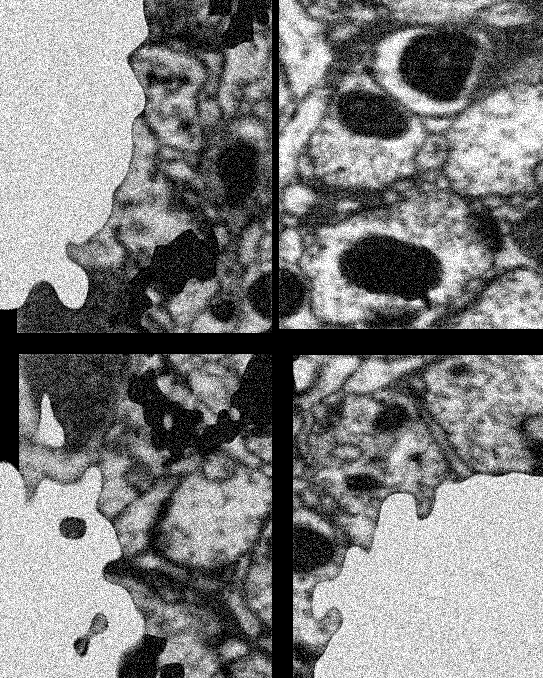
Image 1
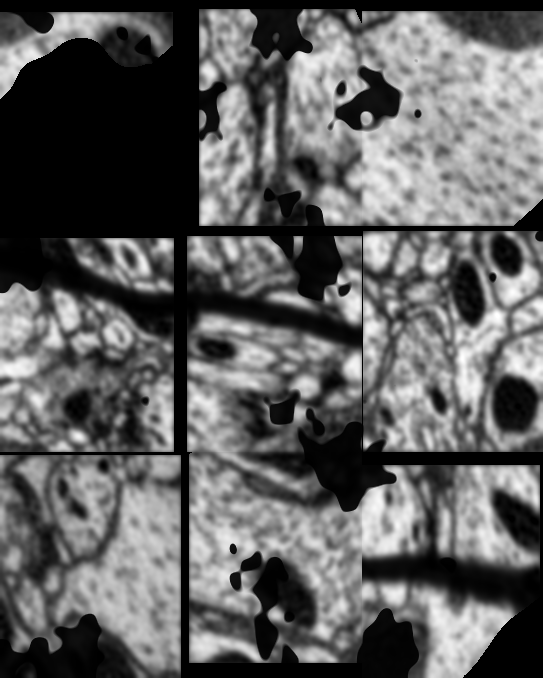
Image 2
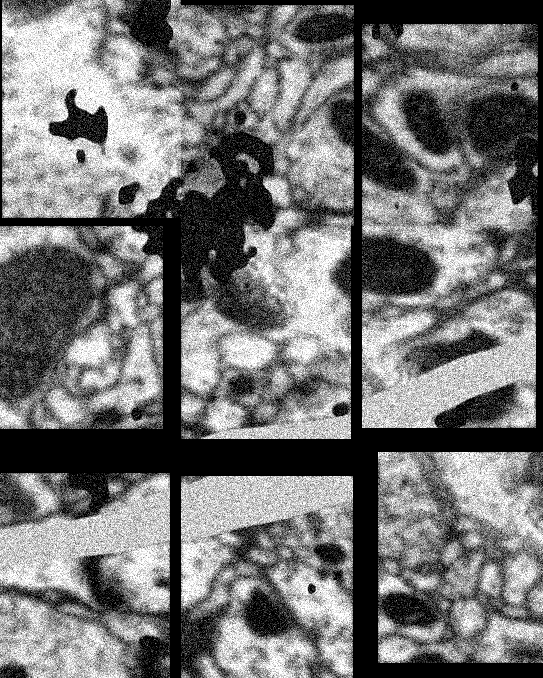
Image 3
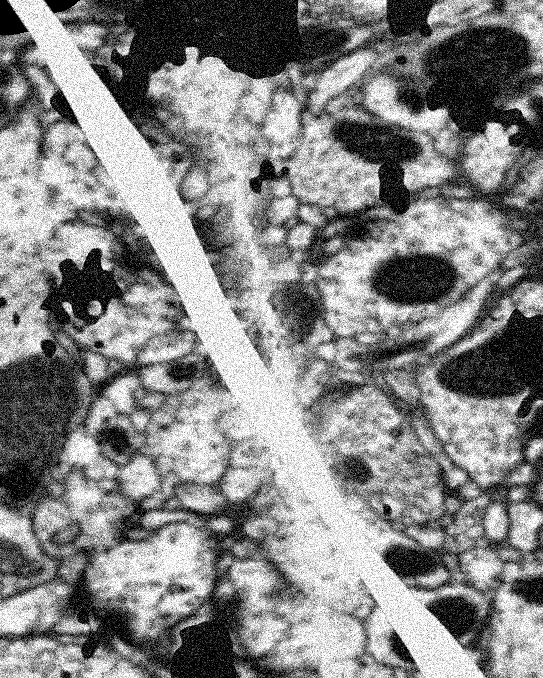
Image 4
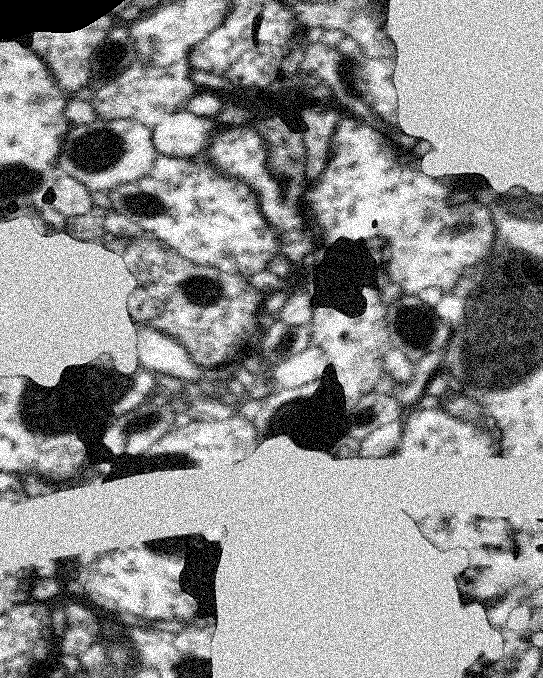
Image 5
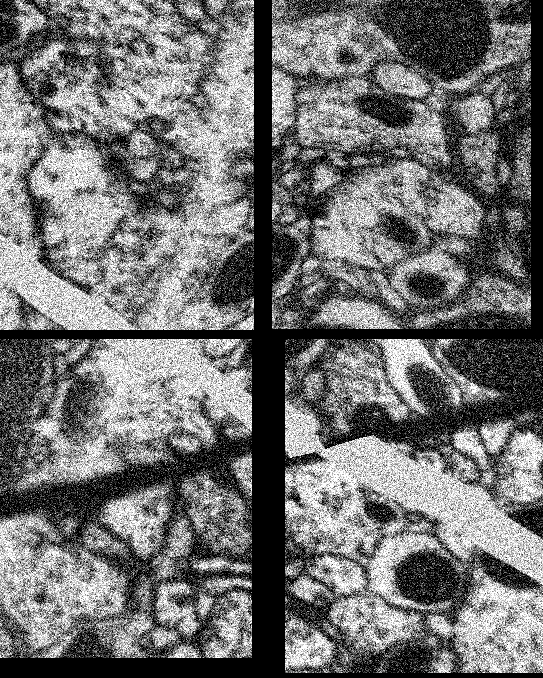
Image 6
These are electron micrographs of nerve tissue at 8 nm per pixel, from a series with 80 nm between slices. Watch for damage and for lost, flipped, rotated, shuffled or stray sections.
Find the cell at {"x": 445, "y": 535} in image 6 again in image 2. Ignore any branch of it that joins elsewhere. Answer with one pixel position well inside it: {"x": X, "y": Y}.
{"x": 435, "y": 258}

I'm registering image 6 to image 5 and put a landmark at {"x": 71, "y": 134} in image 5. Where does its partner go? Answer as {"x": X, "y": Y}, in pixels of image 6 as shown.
{"x": 456, "y": 601}

